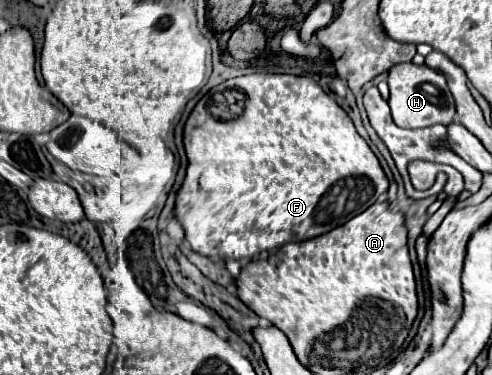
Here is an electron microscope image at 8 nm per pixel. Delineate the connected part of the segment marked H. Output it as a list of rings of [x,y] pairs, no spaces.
[[[414,62],[396,64],[388,72],[388,86],[390,86],[390,98],[388,104],[392,108],[392,118],[400,128],[424,128],[432,124],[450,124],[454,120],[456,108],[454,98],[446,86],[446,80],[442,74],[428,66],[418,66]]]

